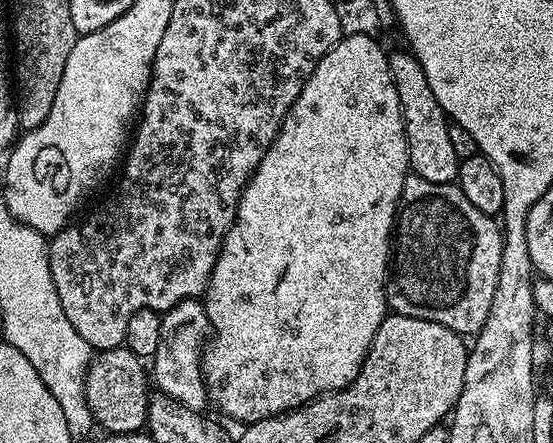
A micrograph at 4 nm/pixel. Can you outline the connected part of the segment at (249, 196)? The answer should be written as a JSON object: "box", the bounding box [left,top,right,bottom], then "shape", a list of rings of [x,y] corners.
{"box":[202,35,410,423],"shape":[[[366,35],[341,36],[340,42],[330,51],[326,51],[326,55],[322,55],[322,59],[314,67],[310,79],[306,79],[306,83],[302,87],[298,99],[294,99],[290,111],[284,116],[284,122],[274,139],[274,143],[264,152],[262,159],[258,163],[258,167],[252,173],[252,177],[244,184],[244,190],[236,208],[236,218],[230,227],[230,231],[224,236],[220,254],[214,263],[214,271],[208,280],[208,288],[202,294],[202,304],[208,316],[208,328],[210,330],[210,340],[207,342],[202,358],[204,362],[204,386],[208,389],[208,400],[213,406],[216,404],[226,416],[240,421],[239,423],[251,423],[253,421],[261,421],[262,419],[270,419],[271,417],[278,416],[280,413],[288,413],[292,409],[302,407],[314,397],[331,393],[338,389],[344,389],[358,375],[358,371],[364,362],[364,355],[367,353],[370,343],[378,331],[378,327],[384,322],[385,317],[390,312],[388,300],[384,294],[384,287],[390,272],[390,242],[394,237],[396,211],[400,204],[400,196],[404,190],[404,181],[410,176],[410,170],[408,168],[408,144],[406,143],[406,135],[404,134],[404,116],[402,115],[402,107],[398,103],[398,91],[394,87],[394,79],[390,75],[388,53],[378,42],[379,40],[376,37],[367,37]]]}

